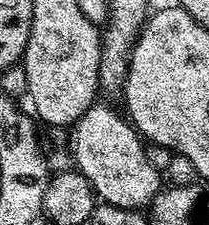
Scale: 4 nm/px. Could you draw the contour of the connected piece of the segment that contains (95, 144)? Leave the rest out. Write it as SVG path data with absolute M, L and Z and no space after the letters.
M98 101L78 118L77 123L73 124L73 131L74 159L78 162L75 163L76 169L90 182L95 196L101 202L111 203L124 209L149 208L150 202L163 186L164 179L159 171L154 168L152 161L148 161L146 156L147 144L138 134L129 118L122 113L117 115L112 108L105 107L102 101Z

